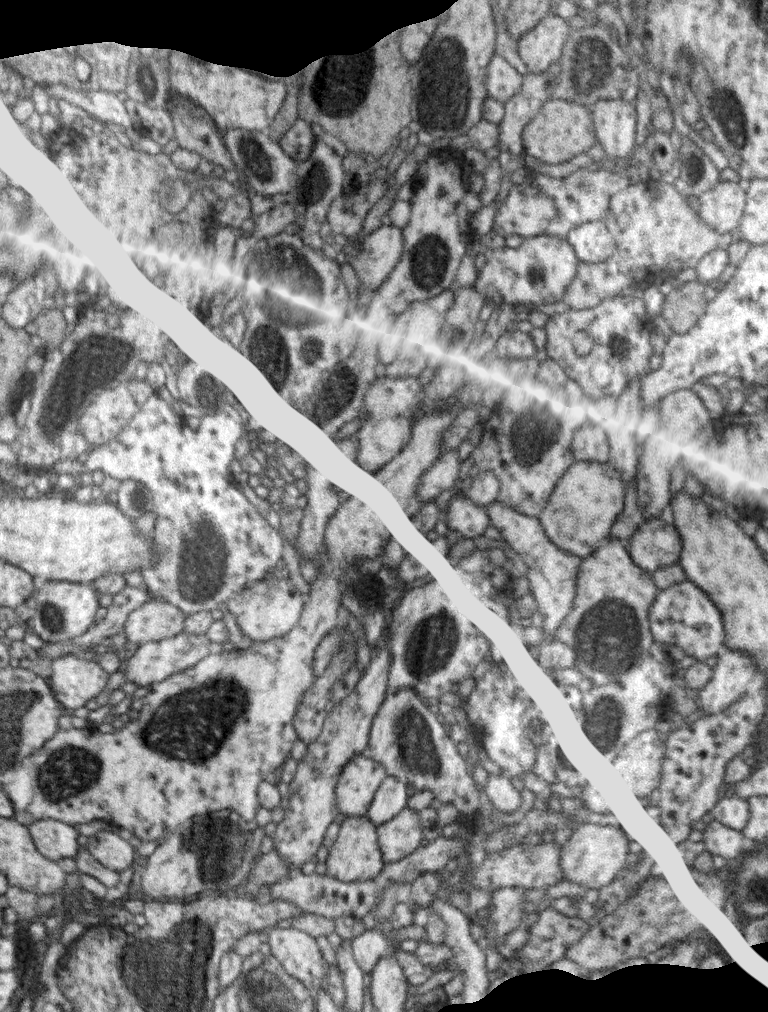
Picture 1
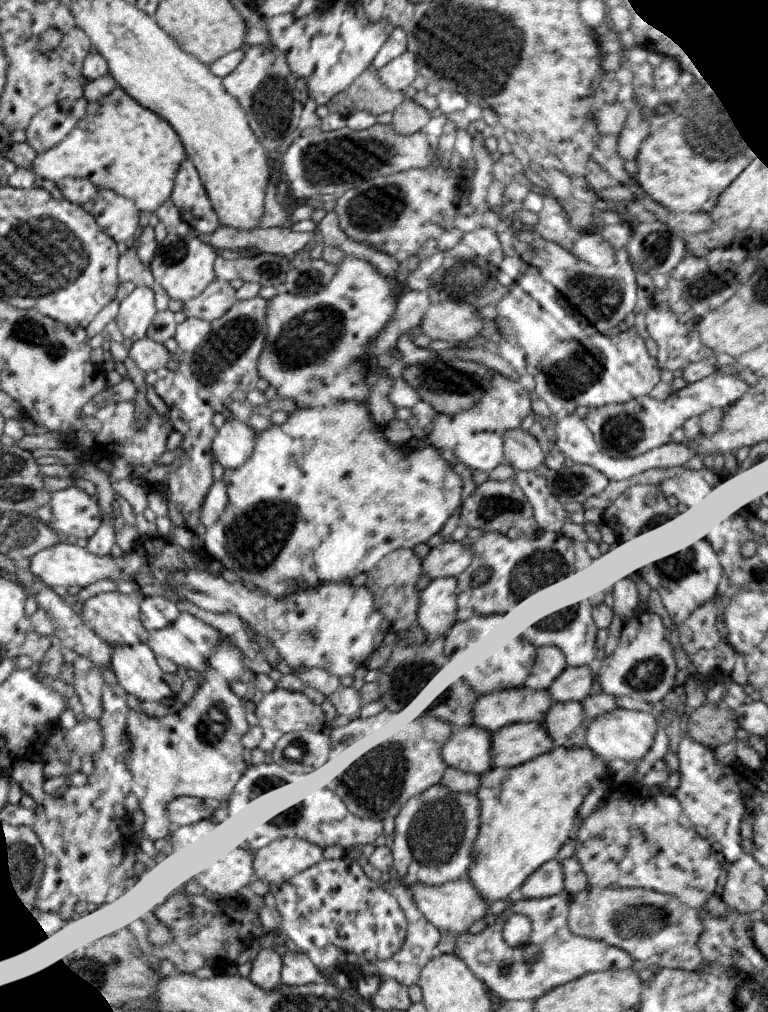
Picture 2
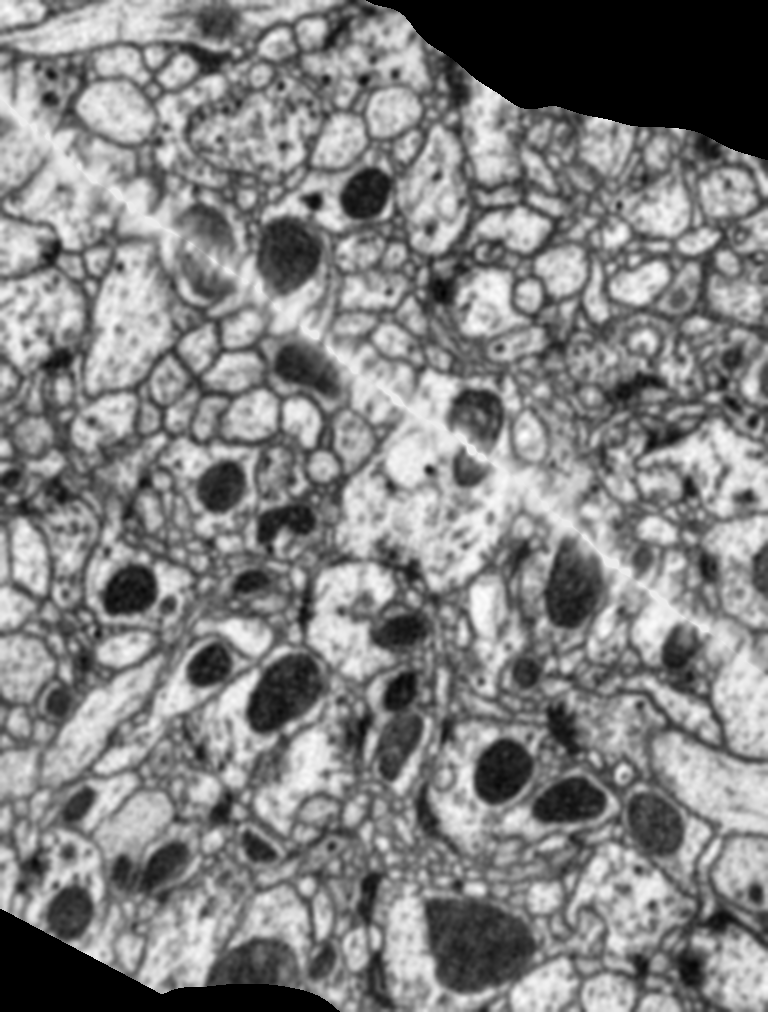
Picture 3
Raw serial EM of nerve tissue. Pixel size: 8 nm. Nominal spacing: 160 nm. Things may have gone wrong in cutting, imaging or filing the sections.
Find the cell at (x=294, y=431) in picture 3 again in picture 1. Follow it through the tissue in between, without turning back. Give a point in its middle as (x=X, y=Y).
(x=471, y=521)

